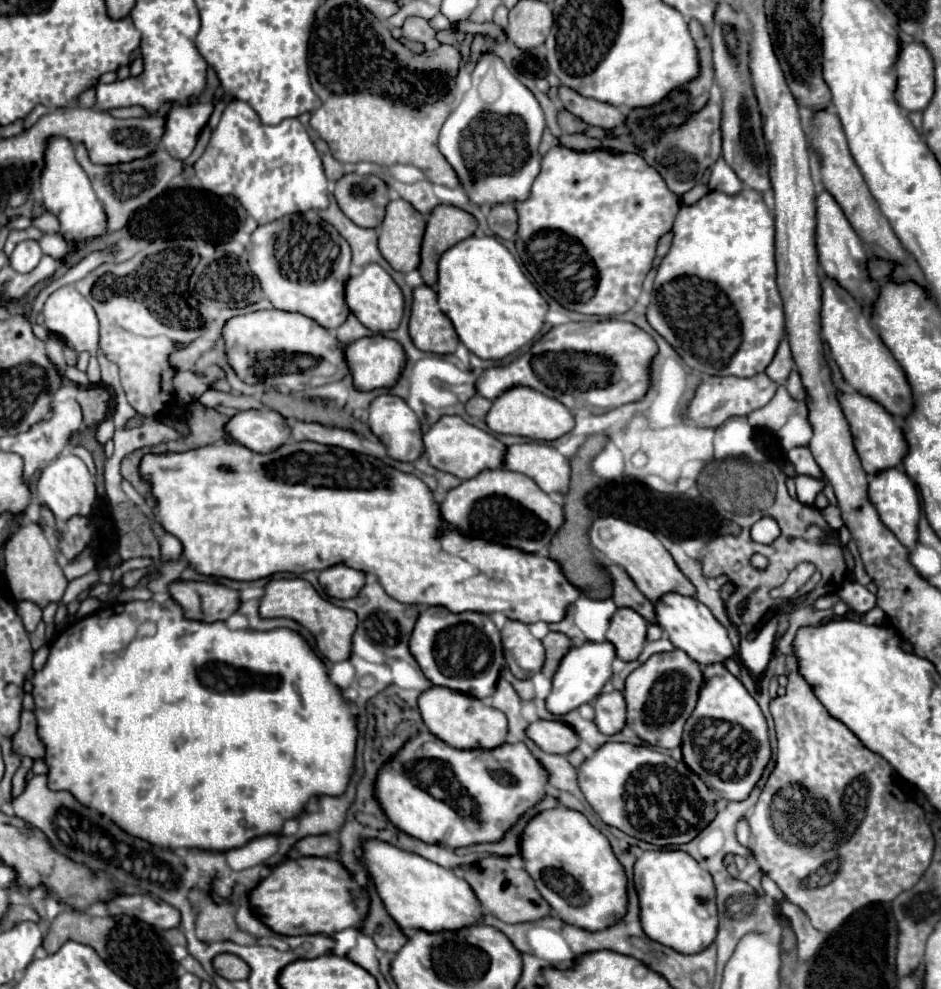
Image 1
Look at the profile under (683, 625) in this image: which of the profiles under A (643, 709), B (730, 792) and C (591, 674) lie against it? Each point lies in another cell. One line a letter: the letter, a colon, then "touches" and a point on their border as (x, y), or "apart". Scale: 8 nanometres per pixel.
A: touches (689, 656)
B: touches (712, 663)
C: apart

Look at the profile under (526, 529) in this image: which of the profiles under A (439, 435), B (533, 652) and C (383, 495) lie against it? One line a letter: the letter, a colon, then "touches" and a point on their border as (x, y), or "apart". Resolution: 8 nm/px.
A: touches (481, 471)
B: apart
C: touches (478, 537)

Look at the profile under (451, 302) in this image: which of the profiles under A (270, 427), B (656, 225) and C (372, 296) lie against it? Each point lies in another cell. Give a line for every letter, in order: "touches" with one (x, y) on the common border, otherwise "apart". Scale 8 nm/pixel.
A: apart
B: touches (516, 257)
C: apart

